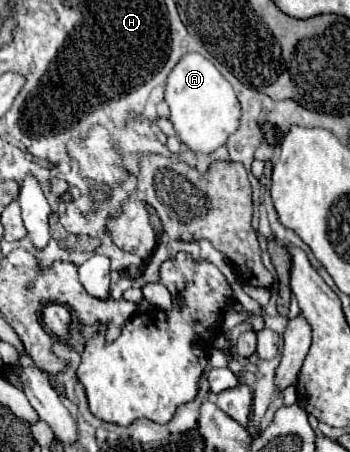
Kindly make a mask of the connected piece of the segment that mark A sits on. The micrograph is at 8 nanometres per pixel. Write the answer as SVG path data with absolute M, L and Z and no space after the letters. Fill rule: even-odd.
M189 52L173 68L167 78L165 102L171 108L171 122L181 142L195 154L211 154L227 144L227 138L237 132L241 106L233 92L233 86L221 76L221 72L199 52Z

